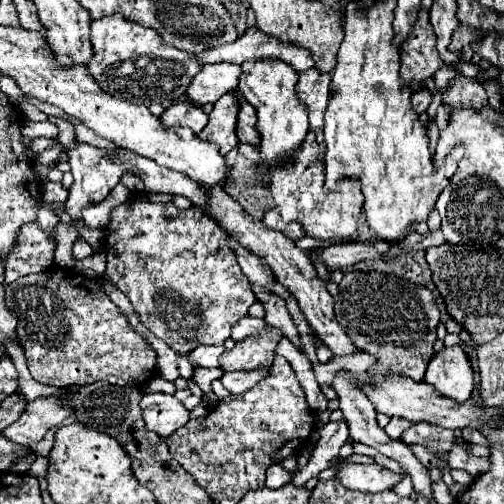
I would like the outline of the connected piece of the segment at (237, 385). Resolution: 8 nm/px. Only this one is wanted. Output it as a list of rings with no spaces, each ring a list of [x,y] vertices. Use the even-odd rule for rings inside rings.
[[[259,368],[259,370],[239,370],[239,372],[225,372],[221,376],[223,386],[231,392],[231,394],[243,394],[245,390],[253,388],[259,380],[263,380],[267,376],[269,368]]]

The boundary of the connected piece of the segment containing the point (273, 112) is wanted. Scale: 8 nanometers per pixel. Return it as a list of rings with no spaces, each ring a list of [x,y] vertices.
[[[251,60],[243,62],[243,76],[239,78],[239,92],[257,110],[257,128],[261,132],[259,154],[265,162],[275,162],[275,156],[293,156],[307,134],[307,106],[295,92],[297,70],[281,60]]]

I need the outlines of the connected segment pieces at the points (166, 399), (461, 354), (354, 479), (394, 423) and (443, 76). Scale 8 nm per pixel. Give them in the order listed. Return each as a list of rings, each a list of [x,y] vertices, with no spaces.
[[[145,394],[141,398],[143,420],[149,430],[167,438],[189,422],[189,410],[171,394]]]
[[[457,344],[435,352],[427,366],[425,382],[433,384],[437,392],[453,400],[469,400],[475,388],[475,378],[463,346]]]
[[[339,462],[337,478],[349,490],[363,490],[363,492],[371,492],[371,494],[393,490],[393,486],[401,482],[399,474],[395,474],[387,468],[381,468],[377,464],[345,464],[345,462]]]
[[[393,416],[393,418],[391,418],[391,422],[387,424],[385,432],[387,432],[393,440],[397,440],[397,438],[401,438],[401,434],[403,434],[409,426],[411,426],[411,422],[409,422],[409,420],[403,420],[403,418],[399,418],[399,416]]]
[[[443,64],[443,68],[441,68],[441,70],[435,74],[437,90],[439,90],[439,92],[445,92],[445,90],[447,90],[447,82],[449,82],[449,80],[451,80],[455,74],[457,74],[457,72],[455,72],[453,68],[449,68],[447,64]]]

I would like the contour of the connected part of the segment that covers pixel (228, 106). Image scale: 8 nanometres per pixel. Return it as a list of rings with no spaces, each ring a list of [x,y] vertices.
[[[233,92],[221,96],[215,102],[213,112],[209,114],[209,124],[199,134],[201,140],[207,140],[207,142],[213,142],[215,146],[219,146],[219,152],[223,156],[239,144],[237,132],[235,132],[239,108],[241,108],[239,98]]]

